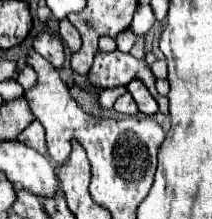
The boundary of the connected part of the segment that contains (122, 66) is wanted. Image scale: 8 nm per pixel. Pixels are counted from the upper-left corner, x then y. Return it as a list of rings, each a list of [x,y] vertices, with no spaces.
[[[97,51],[95,63],[87,77],[93,87],[101,87],[101,89],[127,85],[133,77],[139,77],[147,85],[147,89],[155,97],[155,101],[159,103],[159,111],[163,115],[167,115],[167,97],[157,93],[155,75],[151,73],[145,59],[135,59],[123,51],[113,51],[113,53]]]

